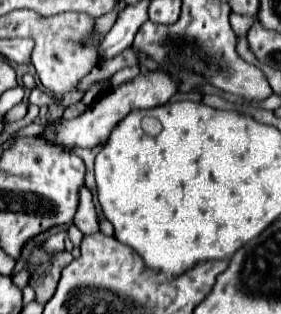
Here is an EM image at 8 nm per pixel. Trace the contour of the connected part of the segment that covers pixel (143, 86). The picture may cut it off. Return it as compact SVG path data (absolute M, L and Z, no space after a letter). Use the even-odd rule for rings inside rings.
M153 70L147 74L139 74L137 78L133 78L131 82L119 84L115 88L111 88L111 92L107 92L105 96L101 96L93 106L89 106L79 118L73 120L61 120L59 124L47 124L47 132L43 134L47 140L63 146L63 148L93 148L97 144L105 144L111 130L131 112L131 110L145 110L145 108L155 108L159 104L169 102L175 92L177 92L177 82L161 72L161 70Z

